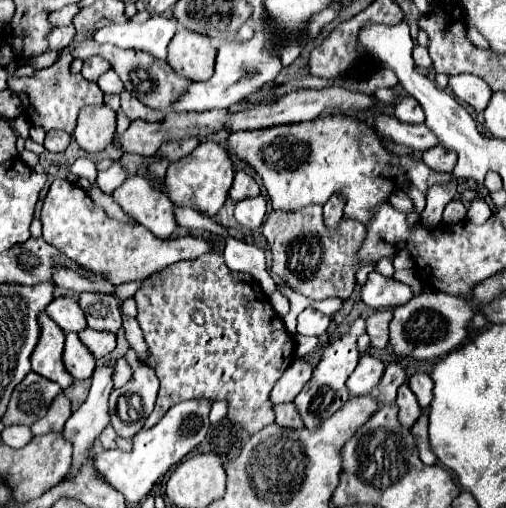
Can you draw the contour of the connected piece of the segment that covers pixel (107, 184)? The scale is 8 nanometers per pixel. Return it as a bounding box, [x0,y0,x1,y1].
[97,163,127,195]

